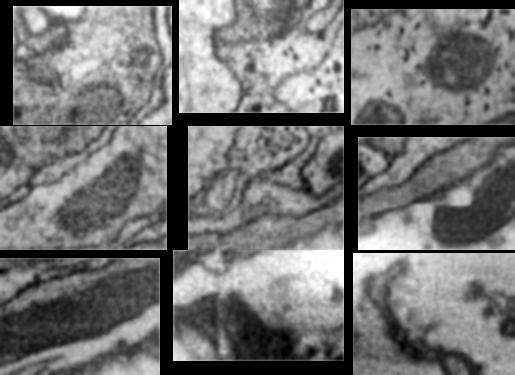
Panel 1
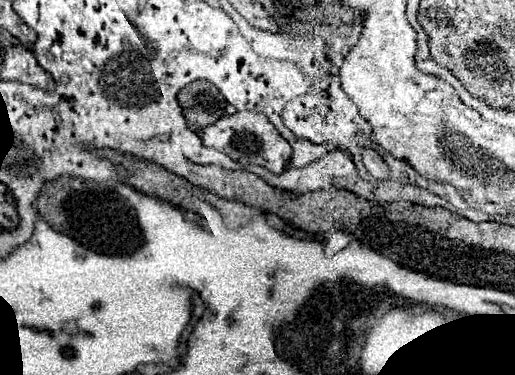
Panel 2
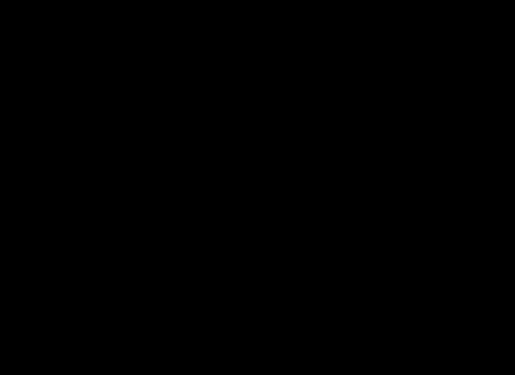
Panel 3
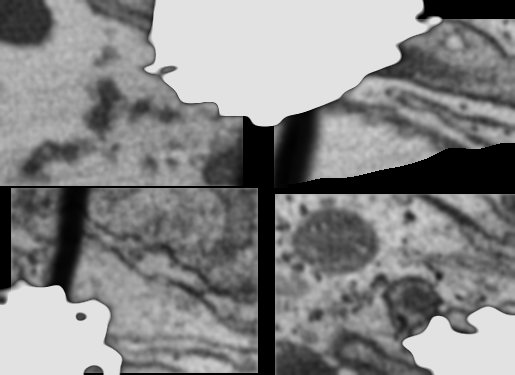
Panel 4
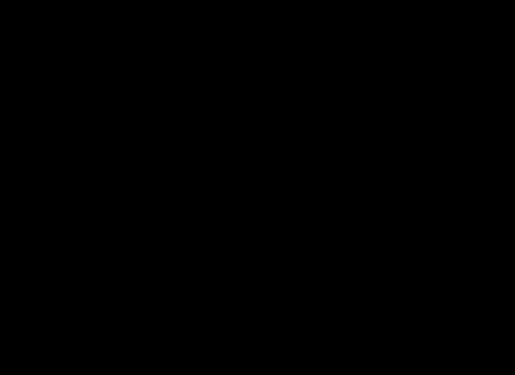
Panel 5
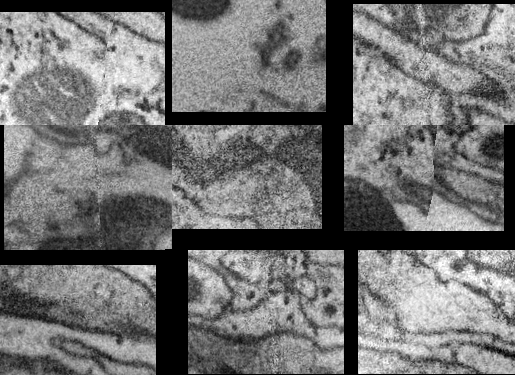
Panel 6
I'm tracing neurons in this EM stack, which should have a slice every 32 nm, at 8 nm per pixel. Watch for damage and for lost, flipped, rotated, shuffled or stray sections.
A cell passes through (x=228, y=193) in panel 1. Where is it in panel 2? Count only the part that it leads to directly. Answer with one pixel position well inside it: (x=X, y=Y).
(x=376, y=164)

